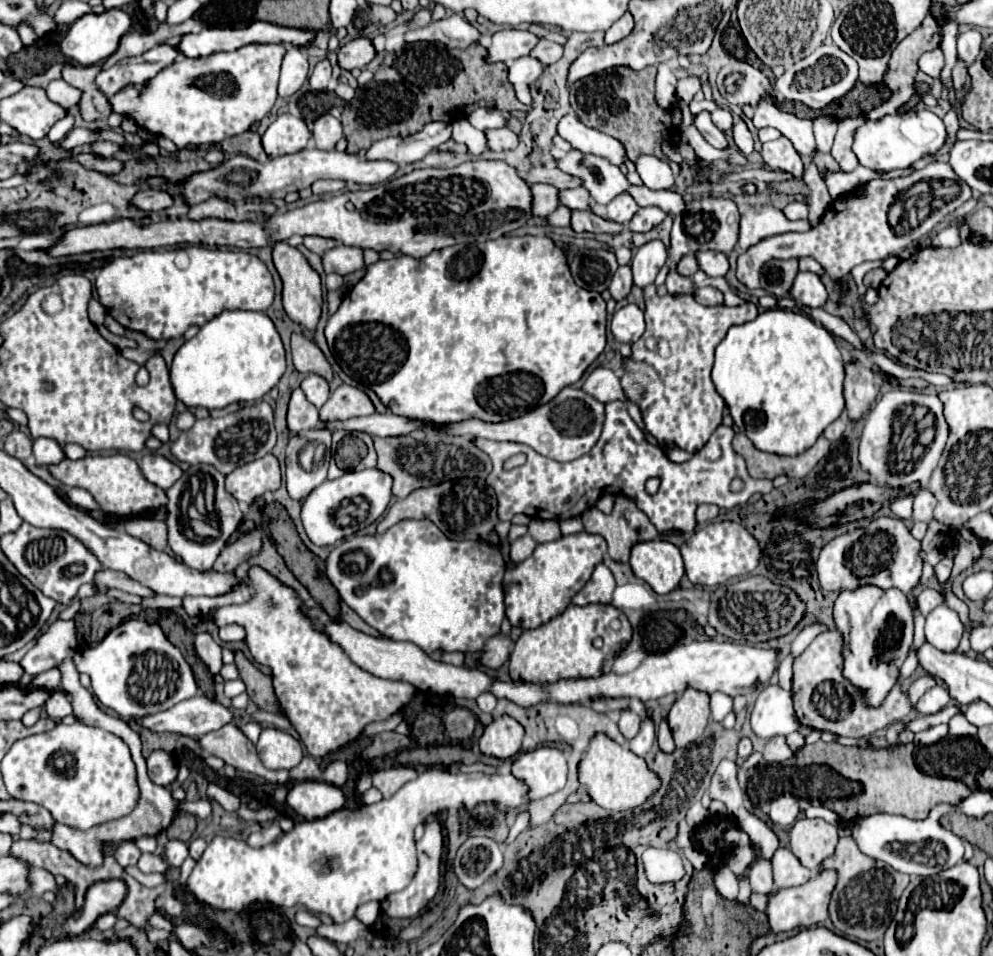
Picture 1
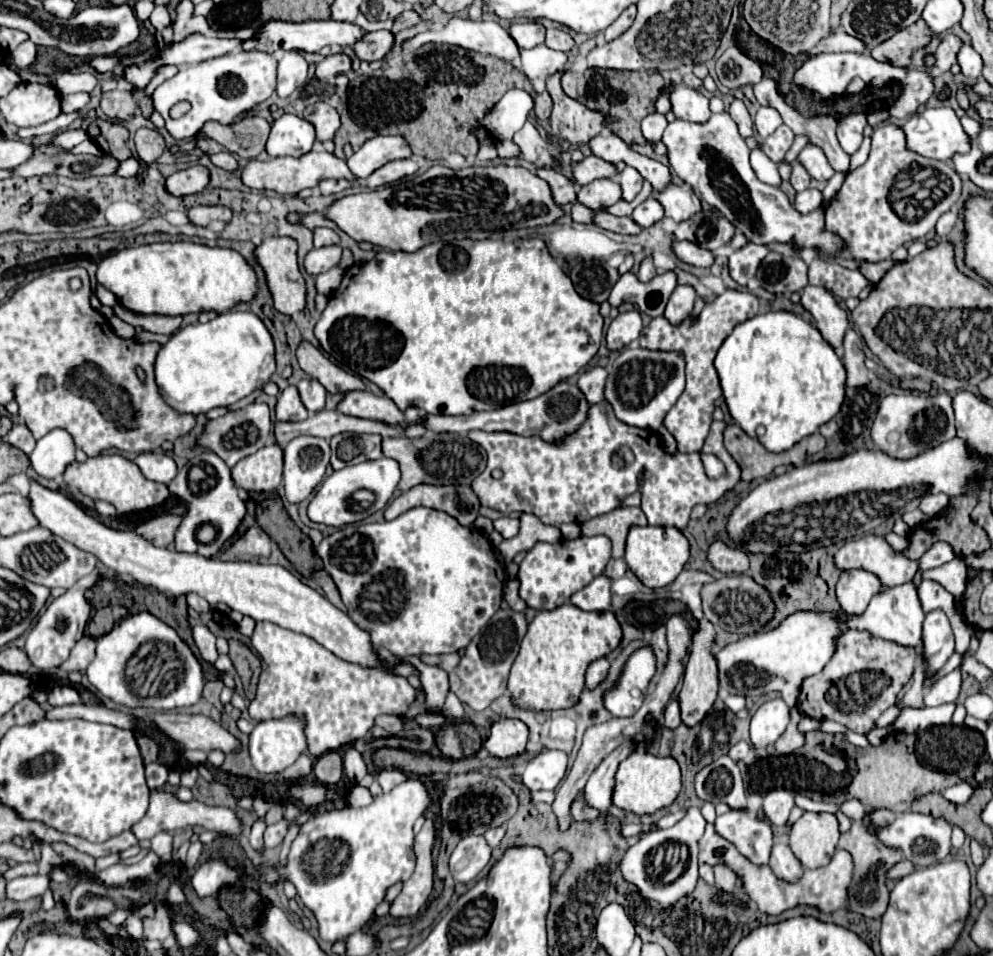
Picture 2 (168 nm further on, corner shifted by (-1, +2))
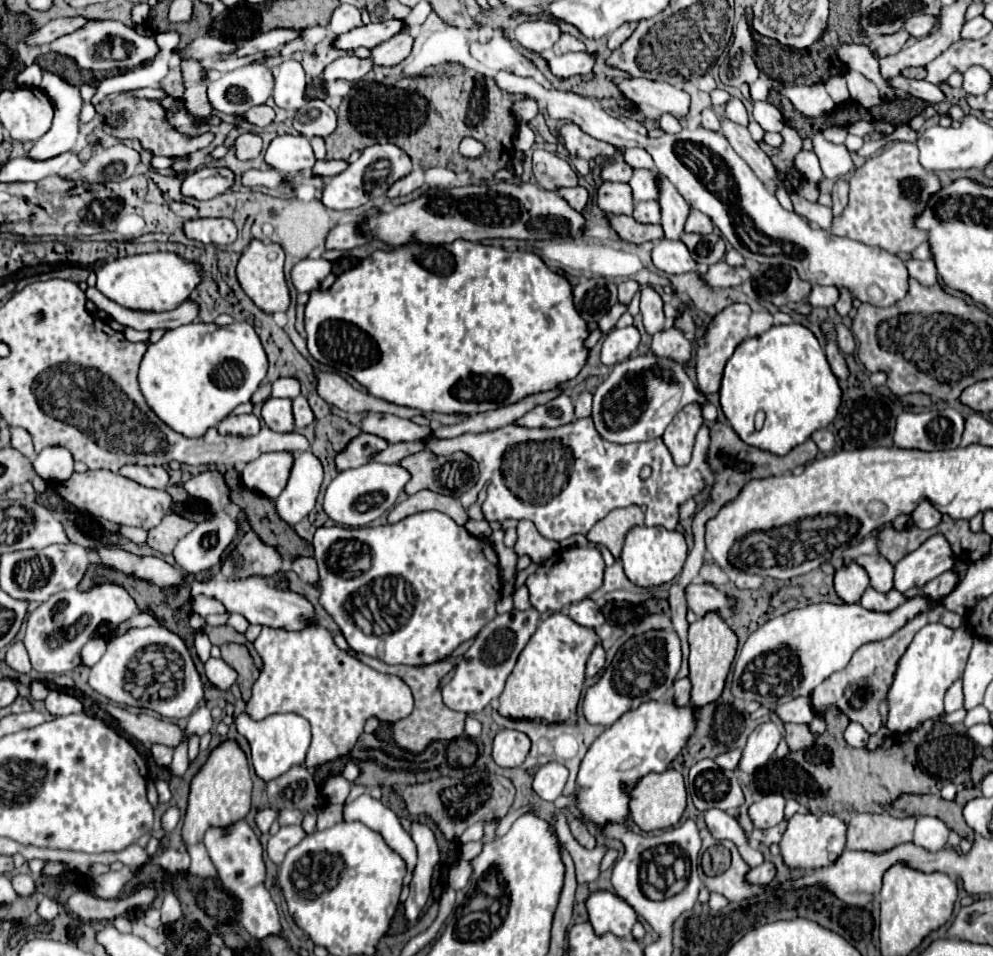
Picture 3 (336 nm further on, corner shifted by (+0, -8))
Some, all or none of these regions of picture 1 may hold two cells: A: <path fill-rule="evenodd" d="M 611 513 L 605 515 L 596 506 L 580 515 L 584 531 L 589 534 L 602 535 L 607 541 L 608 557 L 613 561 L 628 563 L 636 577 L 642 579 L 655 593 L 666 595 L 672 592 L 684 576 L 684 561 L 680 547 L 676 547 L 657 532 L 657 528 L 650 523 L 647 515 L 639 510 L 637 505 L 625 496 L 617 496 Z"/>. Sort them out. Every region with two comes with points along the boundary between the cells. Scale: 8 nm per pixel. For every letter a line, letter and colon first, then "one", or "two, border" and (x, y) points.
A: two, border (661, 536), (637, 542), (630, 549), (630, 561)

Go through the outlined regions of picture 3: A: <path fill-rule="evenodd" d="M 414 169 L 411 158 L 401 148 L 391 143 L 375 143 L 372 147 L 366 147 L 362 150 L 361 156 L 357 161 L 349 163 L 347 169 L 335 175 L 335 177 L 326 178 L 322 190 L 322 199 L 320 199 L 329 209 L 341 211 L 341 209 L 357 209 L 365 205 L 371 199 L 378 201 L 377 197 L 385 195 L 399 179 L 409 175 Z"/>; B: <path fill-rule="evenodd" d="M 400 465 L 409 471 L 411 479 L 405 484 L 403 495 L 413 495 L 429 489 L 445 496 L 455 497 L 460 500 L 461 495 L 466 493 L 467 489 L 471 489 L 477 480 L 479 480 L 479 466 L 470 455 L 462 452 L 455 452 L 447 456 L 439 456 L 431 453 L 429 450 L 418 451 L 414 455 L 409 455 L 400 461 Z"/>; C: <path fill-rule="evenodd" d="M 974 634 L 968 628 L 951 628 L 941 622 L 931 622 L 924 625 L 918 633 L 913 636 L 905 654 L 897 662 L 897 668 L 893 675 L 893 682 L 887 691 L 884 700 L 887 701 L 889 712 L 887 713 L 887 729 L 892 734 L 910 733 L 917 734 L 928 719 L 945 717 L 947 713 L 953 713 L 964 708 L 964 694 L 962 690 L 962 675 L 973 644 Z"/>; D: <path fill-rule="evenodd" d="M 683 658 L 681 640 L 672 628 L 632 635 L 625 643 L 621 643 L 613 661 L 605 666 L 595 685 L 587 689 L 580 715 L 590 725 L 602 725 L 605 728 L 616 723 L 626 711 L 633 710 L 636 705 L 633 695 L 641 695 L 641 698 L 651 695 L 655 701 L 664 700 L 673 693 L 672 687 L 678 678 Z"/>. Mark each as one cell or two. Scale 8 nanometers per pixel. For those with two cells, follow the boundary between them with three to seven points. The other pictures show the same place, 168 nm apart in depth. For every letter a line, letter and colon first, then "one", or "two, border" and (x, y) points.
A: one
B: one
C: two, border (960, 679), (943, 696), (945, 714)
D: one

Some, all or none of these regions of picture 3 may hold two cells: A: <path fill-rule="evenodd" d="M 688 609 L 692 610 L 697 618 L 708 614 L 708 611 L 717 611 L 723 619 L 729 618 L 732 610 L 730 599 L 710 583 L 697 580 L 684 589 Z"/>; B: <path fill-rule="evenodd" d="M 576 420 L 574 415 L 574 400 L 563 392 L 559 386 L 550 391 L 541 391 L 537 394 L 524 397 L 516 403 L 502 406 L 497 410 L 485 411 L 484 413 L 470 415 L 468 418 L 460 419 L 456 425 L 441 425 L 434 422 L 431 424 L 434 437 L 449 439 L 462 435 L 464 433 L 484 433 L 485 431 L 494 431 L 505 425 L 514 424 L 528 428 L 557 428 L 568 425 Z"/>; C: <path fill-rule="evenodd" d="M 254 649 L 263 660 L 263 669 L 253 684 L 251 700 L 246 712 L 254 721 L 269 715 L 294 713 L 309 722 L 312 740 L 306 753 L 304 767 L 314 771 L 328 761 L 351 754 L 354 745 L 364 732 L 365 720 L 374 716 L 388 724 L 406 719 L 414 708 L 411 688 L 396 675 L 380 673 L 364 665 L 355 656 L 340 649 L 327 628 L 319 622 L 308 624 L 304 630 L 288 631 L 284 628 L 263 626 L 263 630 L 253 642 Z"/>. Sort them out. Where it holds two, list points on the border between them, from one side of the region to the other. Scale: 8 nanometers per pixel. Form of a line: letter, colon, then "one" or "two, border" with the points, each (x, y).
A: one
B: two, border (563, 393), (535, 406), (513, 423)
C: one

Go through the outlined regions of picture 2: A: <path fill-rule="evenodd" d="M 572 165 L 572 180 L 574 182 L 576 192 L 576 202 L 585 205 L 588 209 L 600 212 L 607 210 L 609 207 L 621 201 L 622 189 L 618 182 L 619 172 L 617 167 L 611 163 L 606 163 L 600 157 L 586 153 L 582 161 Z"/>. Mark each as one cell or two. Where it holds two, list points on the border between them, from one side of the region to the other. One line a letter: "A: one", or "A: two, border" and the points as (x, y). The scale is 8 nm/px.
A: two, border (615, 179), (600, 177), (577, 188)

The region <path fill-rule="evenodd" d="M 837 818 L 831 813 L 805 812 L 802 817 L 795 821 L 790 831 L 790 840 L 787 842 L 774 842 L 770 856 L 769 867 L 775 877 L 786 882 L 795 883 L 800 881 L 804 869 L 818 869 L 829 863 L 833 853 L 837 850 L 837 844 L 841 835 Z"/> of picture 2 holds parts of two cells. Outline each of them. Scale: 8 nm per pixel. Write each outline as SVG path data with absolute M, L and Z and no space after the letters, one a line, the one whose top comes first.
M805 812L791 828L787 829L790 831L790 840L787 839L787 843L804 869L818 869L829 863L833 853L837 850L841 835L838 824L837 818L831 813Z
M774 842L770 856L769 867L774 872L775 877L779 877L786 882L795 883L800 881L804 868L800 861L796 859L787 842Z

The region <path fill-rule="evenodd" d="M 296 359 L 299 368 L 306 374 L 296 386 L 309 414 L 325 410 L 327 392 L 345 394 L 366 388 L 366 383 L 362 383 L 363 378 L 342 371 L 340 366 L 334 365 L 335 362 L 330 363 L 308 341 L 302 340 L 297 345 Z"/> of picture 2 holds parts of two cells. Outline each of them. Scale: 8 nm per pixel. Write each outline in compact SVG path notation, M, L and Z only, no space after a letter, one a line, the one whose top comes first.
M302 340L297 345L296 359L306 377L318 379L326 392L345 394L366 388L366 383L362 383L363 378L342 371L340 366L334 365L335 362L330 363L315 345L308 341Z
M305 377L299 380L296 386L299 397L302 398L302 403L308 409L309 414L325 410L327 392L318 379Z

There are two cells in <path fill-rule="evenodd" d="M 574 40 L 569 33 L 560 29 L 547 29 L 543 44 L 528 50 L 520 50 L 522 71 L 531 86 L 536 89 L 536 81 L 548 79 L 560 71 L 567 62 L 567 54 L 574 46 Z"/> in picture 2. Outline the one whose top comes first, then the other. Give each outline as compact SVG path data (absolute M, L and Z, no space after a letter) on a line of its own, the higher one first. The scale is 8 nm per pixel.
M547 29L545 34L544 45L554 51L561 51L568 54L574 46L576 46L576 39L574 40L569 33L560 29Z
M544 44L528 50L519 51L522 63L522 71L531 86L536 89L536 81L548 79L554 73L560 71L567 62L567 54L561 51L554 51Z

